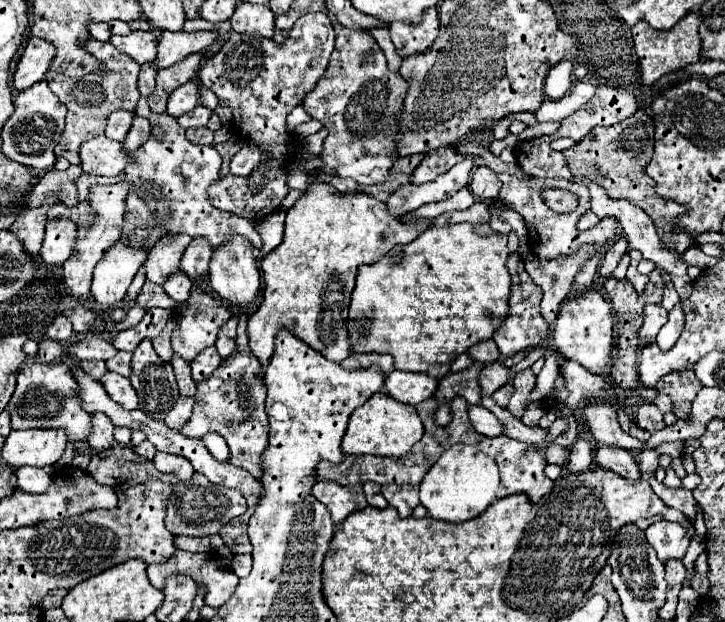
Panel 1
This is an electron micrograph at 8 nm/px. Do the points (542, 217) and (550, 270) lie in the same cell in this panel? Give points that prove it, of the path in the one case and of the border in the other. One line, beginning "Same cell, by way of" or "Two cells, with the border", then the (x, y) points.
Two cells, with the border (533, 256), (539, 258), (542, 262), (550, 261), (551, 259), (556, 259), (559, 257), (575, 256), (584, 246), (587, 245)

